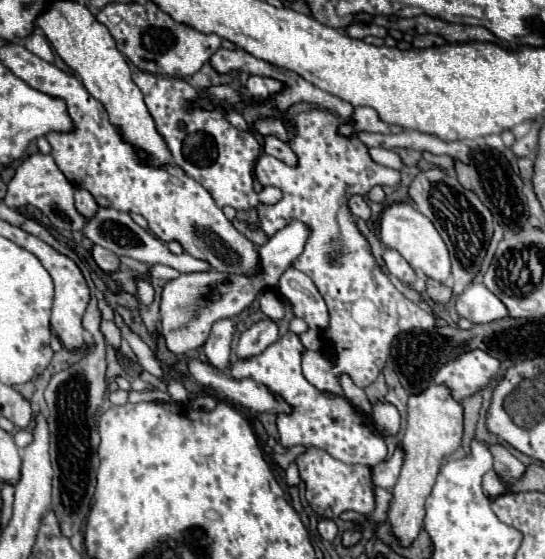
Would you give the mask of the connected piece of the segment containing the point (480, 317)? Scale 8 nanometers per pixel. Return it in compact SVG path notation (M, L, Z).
M472 282L460 296L456 296L454 308L460 318L474 324L486 324L508 316L506 306L482 282Z

